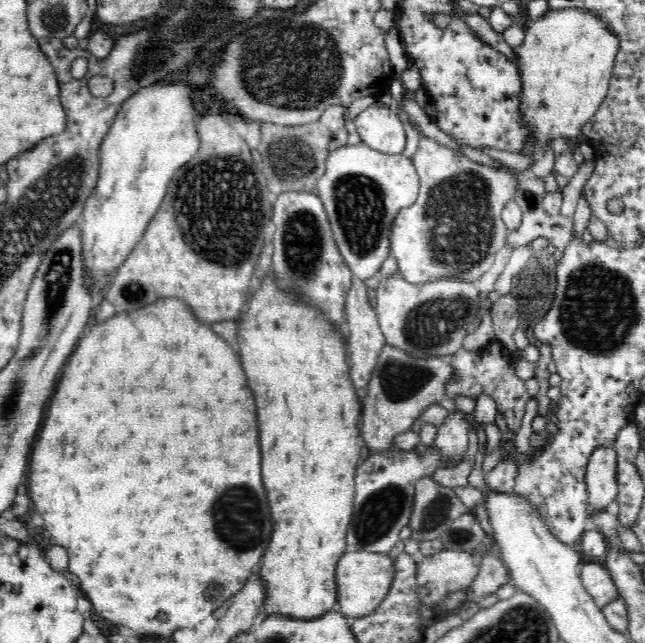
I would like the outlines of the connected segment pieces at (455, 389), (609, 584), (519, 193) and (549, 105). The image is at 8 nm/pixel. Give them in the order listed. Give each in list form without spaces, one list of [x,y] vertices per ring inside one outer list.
[[[492,340],[488,346],[484,346],[478,352],[468,352],[460,347],[455,353],[446,356],[449,359],[449,366],[453,368],[453,380],[446,384],[446,396],[468,396],[478,398],[484,395],[496,402],[498,412],[502,414],[506,422],[506,430],[515,433],[521,426],[521,421],[526,412],[526,405],[531,400],[527,388],[524,388],[524,380],[516,376],[515,361],[512,354],[508,354],[508,348],[504,342]]]
[[[585,561],[580,566],[579,575],[585,591],[600,609],[618,598],[618,589],[607,568],[602,568],[602,565]]]
[[[522,173],[520,176],[520,184],[516,190],[515,200],[520,205],[523,212],[523,219],[521,224],[516,229],[510,229],[507,232],[506,243],[512,245],[514,250],[518,247],[531,243],[535,238],[547,238],[556,249],[565,252],[568,243],[572,240],[573,218],[565,217],[561,213],[550,216],[543,210],[541,199],[545,195],[545,180],[537,178],[531,173]]]
[[[582,8],[546,12],[526,26],[522,46],[514,48],[514,64],[521,82],[519,113],[536,142],[534,148],[524,148],[522,156],[534,156],[556,138],[566,138],[566,144],[579,140],[578,133],[607,95],[620,41],[594,12]]]

